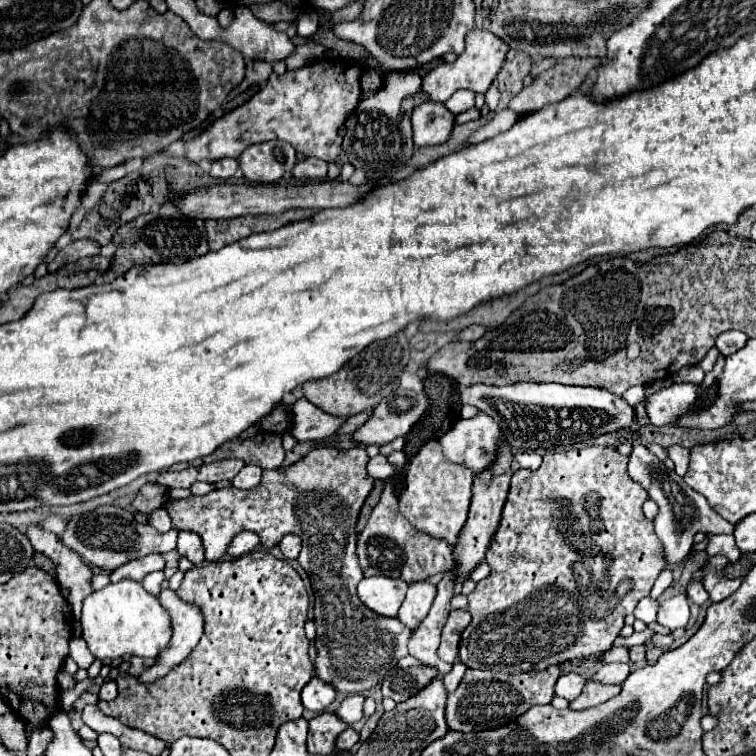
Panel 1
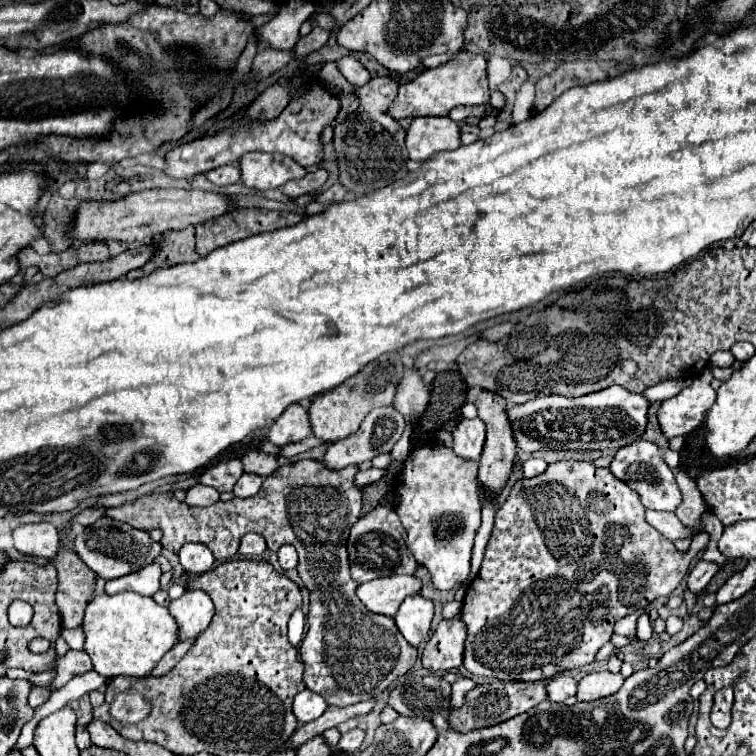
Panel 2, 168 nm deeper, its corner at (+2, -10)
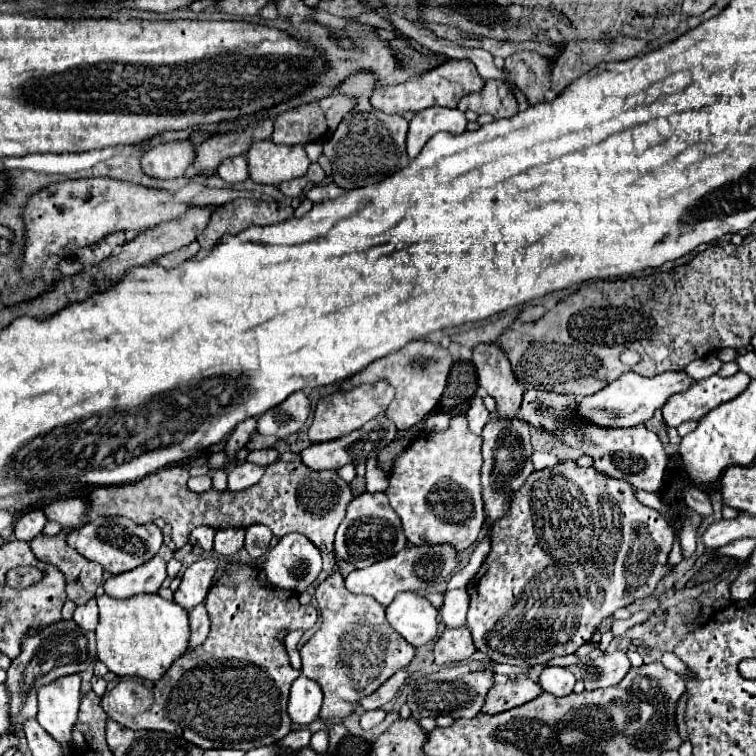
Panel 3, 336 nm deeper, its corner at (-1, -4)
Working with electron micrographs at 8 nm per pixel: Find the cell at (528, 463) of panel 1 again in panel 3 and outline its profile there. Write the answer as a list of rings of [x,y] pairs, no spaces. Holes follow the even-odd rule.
[[[533,452],[533,466],[535,470],[543,470],[543,468],[551,468],[555,466],[559,460],[555,458],[555,454],[549,452]]]

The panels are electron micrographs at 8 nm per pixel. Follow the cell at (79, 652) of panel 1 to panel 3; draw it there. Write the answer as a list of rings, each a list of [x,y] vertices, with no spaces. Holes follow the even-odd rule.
[[[73,620],[57,622],[55,626],[49,626],[43,630],[43,634],[35,634],[31,630],[31,638],[23,642],[23,650],[19,658],[15,658],[7,670],[7,692],[9,692],[9,720],[13,726],[7,730],[7,734],[17,734],[23,730],[25,720],[37,716],[37,690],[45,684],[55,682],[57,678],[69,676],[69,674],[81,674],[85,672],[93,662],[97,660],[95,652],[95,634],[83,632]]]

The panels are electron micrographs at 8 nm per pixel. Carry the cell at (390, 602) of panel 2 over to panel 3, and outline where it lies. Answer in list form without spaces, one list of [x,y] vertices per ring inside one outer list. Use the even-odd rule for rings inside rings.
[[[409,546],[407,550],[395,554],[395,558],[385,558],[383,562],[377,562],[375,566],[363,568],[363,570],[353,570],[345,578],[345,586],[353,594],[369,594],[373,596],[379,604],[389,606],[393,598],[399,592],[411,590],[411,592],[425,592],[441,582],[445,582],[457,566],[457,554],[451,550],[451,546]]]

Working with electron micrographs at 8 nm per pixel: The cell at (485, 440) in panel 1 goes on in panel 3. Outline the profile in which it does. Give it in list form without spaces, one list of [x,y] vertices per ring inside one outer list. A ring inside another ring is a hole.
[[[475,396],[473,402],[471,402],[471,408],[469,408],[469,412],[467,412],[469,430],[471,430],[473,434],[481,434],[483,428],[485,428],[485,424],[487,424],[489,420],[491,420],[491,418],[489,418],[489,410],[483,406],[481,398]]]

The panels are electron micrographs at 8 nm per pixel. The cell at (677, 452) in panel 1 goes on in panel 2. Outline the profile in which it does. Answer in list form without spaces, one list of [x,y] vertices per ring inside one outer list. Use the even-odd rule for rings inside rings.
[[[680,470],[676,474],[676,482],[678,482],[678,488],[682,492],[682,502],[680,502],[680,506],[676,508],[674,514],[678,516],[678,520],[686,528],[698,532],[700,530],[700,516],[706,510],[702,494],[700,494],[696,482],[686,474],[686,470]]]

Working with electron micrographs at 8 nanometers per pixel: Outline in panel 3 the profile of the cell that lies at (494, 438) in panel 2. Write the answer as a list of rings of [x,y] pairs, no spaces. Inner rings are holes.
[[[479,344],[473,348],[473,362],[479,374],[479,386],[497,400],[497,418],[517,418],[523,388],[511,374],[507,354],[503,354],[495,344]]]

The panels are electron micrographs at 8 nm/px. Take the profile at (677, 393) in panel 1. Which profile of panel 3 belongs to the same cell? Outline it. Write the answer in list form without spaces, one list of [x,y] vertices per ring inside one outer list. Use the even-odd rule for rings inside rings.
[[[737,372],[731,378],[709,376],[699,382],[693,382],[689,390],[673,394],[665,402],[663,418],[667,426],[673,426],[673,428],[689,420],[701,420],[709,410],[741,394],[747,388],[749,380],[751,378],[747,374]]]

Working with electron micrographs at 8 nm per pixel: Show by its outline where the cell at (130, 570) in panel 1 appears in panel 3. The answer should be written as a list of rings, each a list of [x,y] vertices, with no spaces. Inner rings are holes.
[[[161,556],[137,566],[135,570],[111,576],[105,580],[103,588],[113,598],[131,598],[135,594],[155,594],[163,580],[167,578],[167,562]]]

